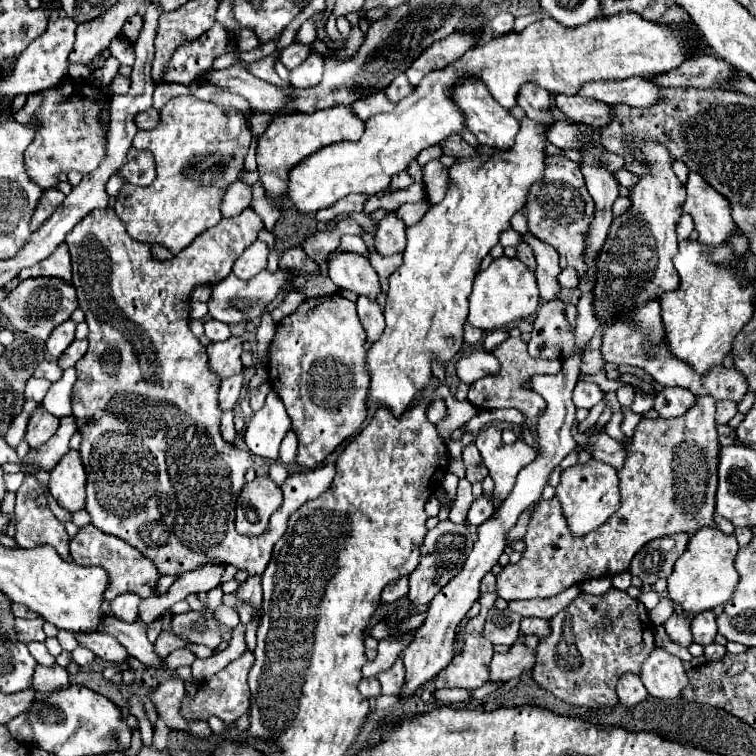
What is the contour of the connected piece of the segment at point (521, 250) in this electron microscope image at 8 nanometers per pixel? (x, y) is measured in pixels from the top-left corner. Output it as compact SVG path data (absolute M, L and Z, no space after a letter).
M520 242L518 246L516 246L516 258L518 260L522 260L530 270L534 270L536 268L536 262L534 262L534 252L530 250L530 246L526 246L526 242Z

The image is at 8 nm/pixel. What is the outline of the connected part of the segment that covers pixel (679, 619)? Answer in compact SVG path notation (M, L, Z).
M674 612L674 614L666 620L664 628L666 628L668 636L670 636L674 642L678 642L678 644L682 644L682 646L690 646L690 644L692 644L690 620L692 620L692 618L690 618L688 614L678 614L678 612Z

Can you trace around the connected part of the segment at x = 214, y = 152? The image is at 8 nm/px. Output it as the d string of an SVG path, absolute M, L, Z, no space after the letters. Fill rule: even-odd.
M178 96L168 100L166 106L162 108L160 124L154 130L138 132L132 142L134 148L150 150L154 154L158 176L150 186L142 188L134 184L124 184L122 190L118 192L114 210L118 218L126 224L128 234L138 242L162 244L172 254L178 254L180 250L184 250L196 236L200 236L204 230L208 230L222 218L220 204L224 200L228 186L242 172L244 156L248 154L250 142L252 142L252 132L240 110L224 108L214 102L204 102L194 96Z

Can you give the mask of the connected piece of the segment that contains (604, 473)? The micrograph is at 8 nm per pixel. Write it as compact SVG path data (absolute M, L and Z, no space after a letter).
M596 458L588 460L586 464L576 464L562 472L562 480L556 486L556 498L562 504L562 514L568 522L570 534L580 538L590 534L598 526L602 526L620 506L620 488L618 488L618 472L606 462Z

